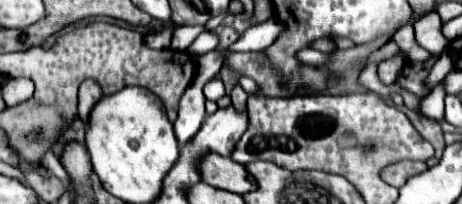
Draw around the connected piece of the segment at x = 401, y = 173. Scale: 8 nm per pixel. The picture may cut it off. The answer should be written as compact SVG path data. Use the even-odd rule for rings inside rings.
M399 161L381 171L381 179L393 187L401 187L409 177L427 171L427 163L423 161Z

